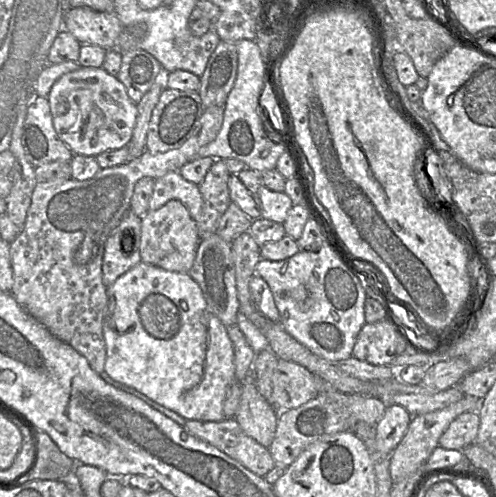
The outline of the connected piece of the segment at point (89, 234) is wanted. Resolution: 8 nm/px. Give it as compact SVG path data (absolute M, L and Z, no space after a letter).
M223 106L205 108L193 135L177 149L156 154L145 150L140 157L124 164L100 168L91 179L57 179L37 183L33 190L25 225L10 243L14 281L10 293L18 305L44 325L53 336L85 357L97 374L104 371L106 360L103 319L107 306L107 288L103 283L102 273L106 240L131 209L131 198L137 181L143 177L158 179L170 171L179 171L183 165L197 159L199 149L212 142L218 135L223 123L224 110Z

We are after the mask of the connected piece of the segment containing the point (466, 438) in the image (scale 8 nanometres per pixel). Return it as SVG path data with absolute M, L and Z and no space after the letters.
M477 411L462 413L450 423L441 435L438 446L446 450L463 450L474 443L479 425L480 417Z

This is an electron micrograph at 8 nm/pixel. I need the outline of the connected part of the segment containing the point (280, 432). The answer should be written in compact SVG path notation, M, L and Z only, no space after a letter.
M340 391L318 393L308 402L291 410L281 411L277 418L274 439L267 448L275 465L287 468L313 442L324 435L353 432L358 421L376 425L383 417L386 405L378 398L360 394L344 394Z

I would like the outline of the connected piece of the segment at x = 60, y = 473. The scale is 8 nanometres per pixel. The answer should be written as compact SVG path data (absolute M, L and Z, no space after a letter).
M38 432L35 466L29 475L32 480L58 480L74 473L76 463L62 453L45 432Z

